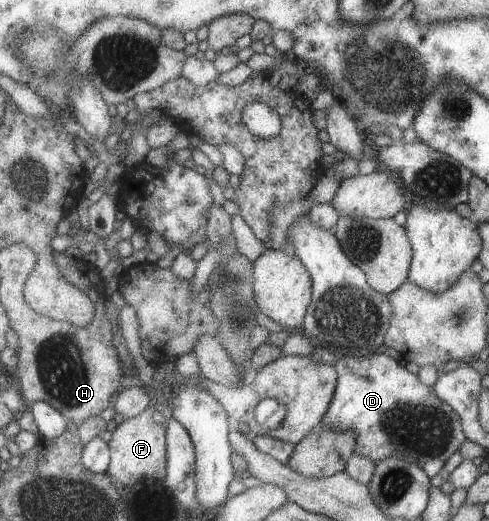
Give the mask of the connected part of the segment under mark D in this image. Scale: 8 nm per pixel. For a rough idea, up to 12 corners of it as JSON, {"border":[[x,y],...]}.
{"border":[[341,352],[321,425],[431,478],[459,416],[387,353]]}

